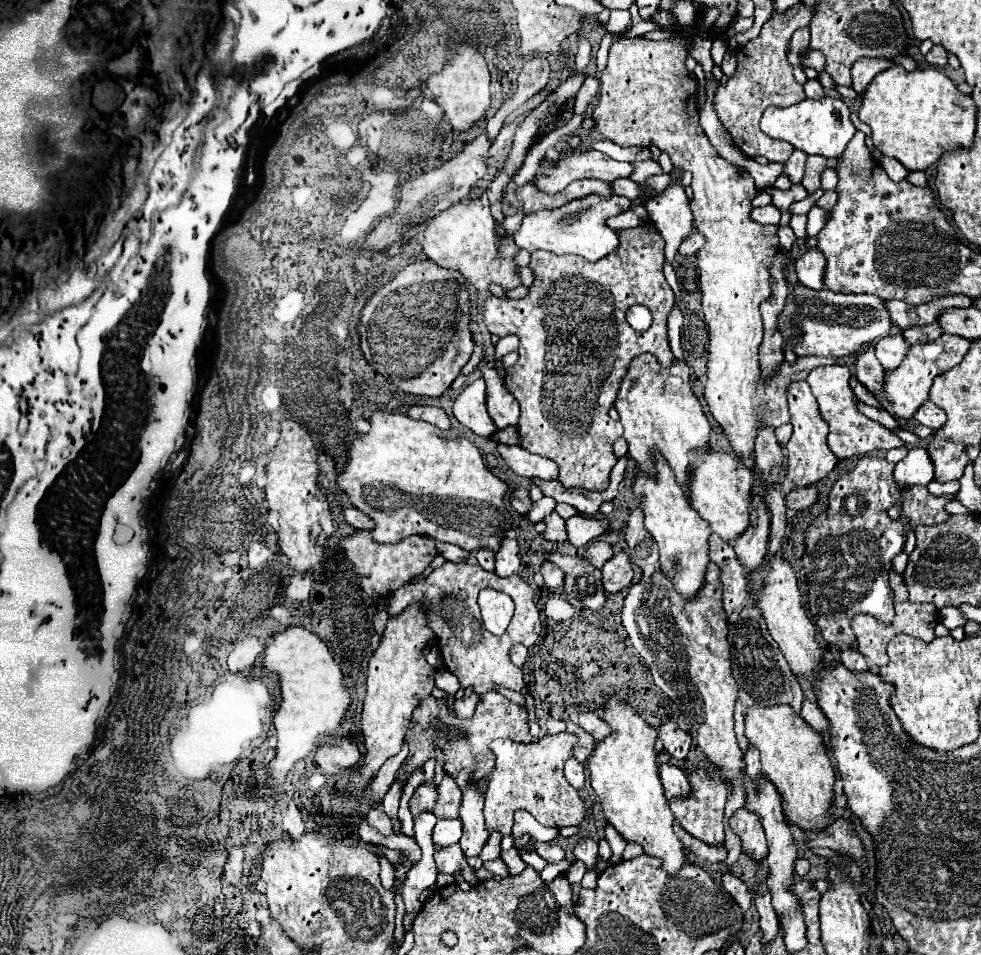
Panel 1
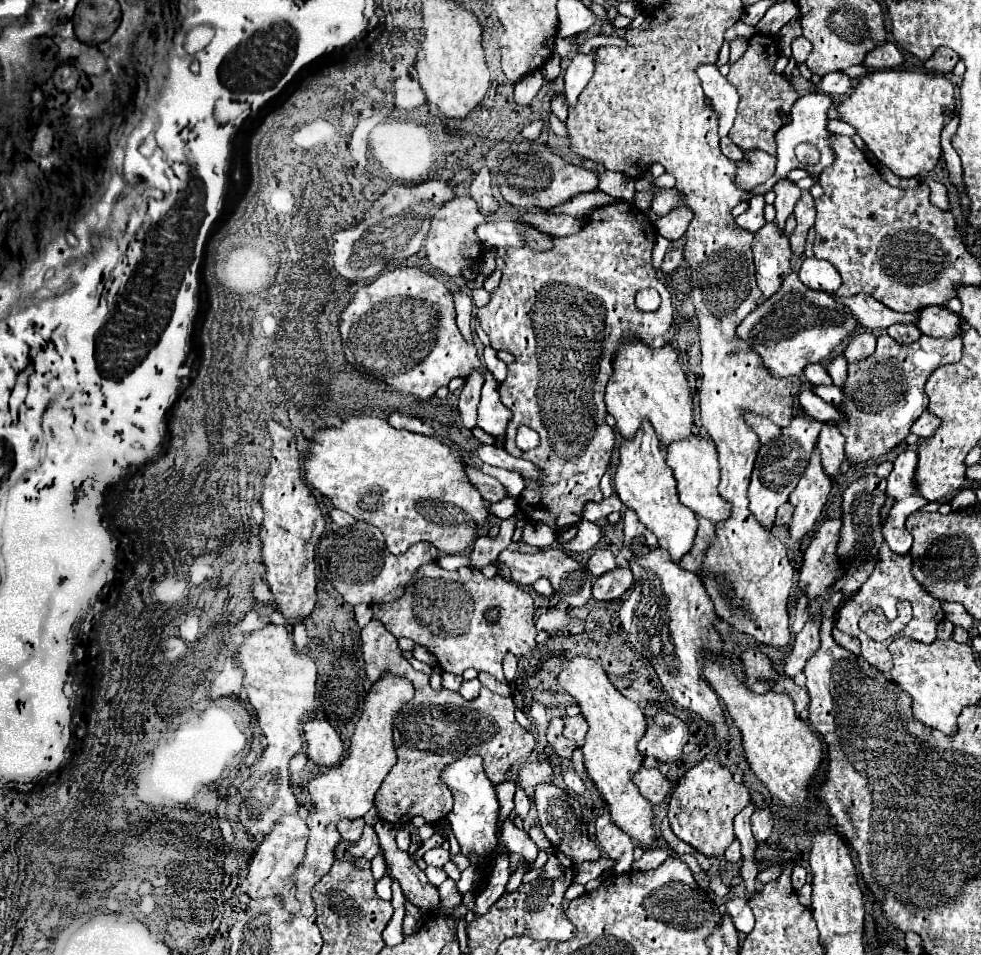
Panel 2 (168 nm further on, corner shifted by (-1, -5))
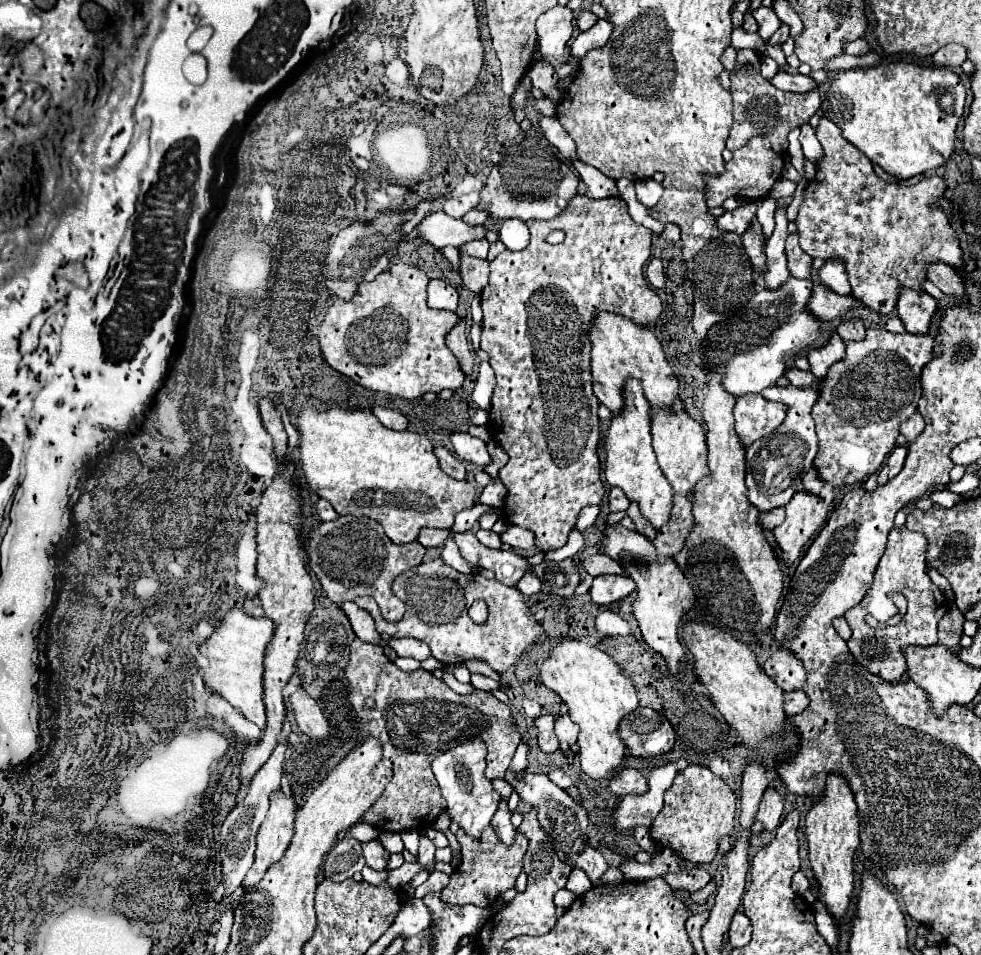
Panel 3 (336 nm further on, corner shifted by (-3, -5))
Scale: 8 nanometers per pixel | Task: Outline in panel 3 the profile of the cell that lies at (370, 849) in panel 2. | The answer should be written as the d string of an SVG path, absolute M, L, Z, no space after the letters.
M345 837L333 845L329 855L325 855L321 865L321 879L331 879L335 883L341 883L353 873L361 871L365 867L365 859L361 855L361 843L353 837Z

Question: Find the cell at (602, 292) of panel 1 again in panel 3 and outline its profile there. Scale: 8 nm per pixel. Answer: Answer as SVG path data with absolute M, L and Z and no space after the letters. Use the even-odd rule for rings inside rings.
M577 193L573 199L569 199L569 207L565 207L565 211L561 211L561 215L557 215L557 217L553 217L549 221L531 219L531 221L527 221L527 227L531 231L531 243L523 251L509 251L509 249L505 249L503 253L499 253L489 263L489 283L481 291L481 309L483 309L481 349L487 351L489 365L493 367L495 377L497 377L497 385L495 385L495 391L493 391L493 397L491 397L487 429L489 429L491 437L501 445L501 449L509 455L509 463L499 469L499 479L507 487L507 497L505 497L503 511L501 511L503 519L507 523L511 523L511 525L519 525L519 527L529 529L535 535L535 547L539 551L553 551L553 549L559 549L559 547L563 547L567 543L567 537L569 537L569 533L571 533L571 529L575 525L577 513L583 507L587 507L587 505L599 505L603 495L605 495L605 487L603 487L603 483L599 479L601 471L599 471L599 457L597 457L597 445L599 445L599 441L603 437L601 429L599 429L599 417L597 417L599 399L593 395L591 371L589 371L589 351L591 351L591 345L589 345L589 339L587 339L587 331L591 329L591 321L593 321L597 311L609 311L609 313L619 313L623 317L629 317L637 325L649 325L661 313L661 299L647 285L647 279L643 275L645 263L651 257L651 237L653 237L653 233L631 219L631 215L627 213L627 205L619 197L591 199L591 197L583 195L583 193ZM555 229L563 229L565 231L565 241L561 245L545 243L545 237L551 231L555 231Z

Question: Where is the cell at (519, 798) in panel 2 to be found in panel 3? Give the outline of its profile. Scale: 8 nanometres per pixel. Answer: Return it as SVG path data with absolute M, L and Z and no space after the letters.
M521 739L509 769L511 769L511 771L517 771L517 773L523 773L523 771L527 769L527 753L529 753L529 747L527 747L527 745L523 743L523 739Z

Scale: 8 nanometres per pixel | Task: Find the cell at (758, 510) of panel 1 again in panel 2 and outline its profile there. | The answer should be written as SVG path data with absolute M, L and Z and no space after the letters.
M795 413L795 419L791 421L791 425L781 429L781 435L777 439L773 439L769 445L761 445L755 461L755 469L751 475L751 483L749 483L749 511L765 529L773 527L777 507L783 505L789 493L797 487L797 481L805 471L809 455L817 443L819 431L821 431L819 421L807 415Z

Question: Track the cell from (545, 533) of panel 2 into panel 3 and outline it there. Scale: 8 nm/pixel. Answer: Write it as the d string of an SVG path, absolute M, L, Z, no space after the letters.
M511 525L505 533L501 533L501 541L513 549L533 549L535 547L533 535L529 535L527 529L515 527L515 525Z

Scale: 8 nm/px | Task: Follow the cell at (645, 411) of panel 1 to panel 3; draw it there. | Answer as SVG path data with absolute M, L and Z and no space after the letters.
M599 313L593 319L593 327L591 327L591 373L593 373L593 393L597 395L597 399L613 413L613 411L621 411L623 409L623 383L631 377L639 379L643 389L645 389L645 397L649 399L649 403L653 407L673 407L673 401L679 397L679 381L671 371L671 365L667 363L661 343L659 339L645 327L633 323L631 319L625 319L621 315L613 315L613 313Z

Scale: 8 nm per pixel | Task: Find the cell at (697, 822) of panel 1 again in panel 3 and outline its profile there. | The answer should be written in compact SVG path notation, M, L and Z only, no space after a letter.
M691 765L691 767L677 773L673 787L665 793L665 807L661 809L661 813L657 815L657 819L649 827L649 837L661 849L675 851L683 861L689 861L693 865L711 863L715 853L717 853L717 841L723 835L735 833L735 809L737 809L737 799L735 799L733 791L727 787L727 783L721 777L713 775L707 767Z

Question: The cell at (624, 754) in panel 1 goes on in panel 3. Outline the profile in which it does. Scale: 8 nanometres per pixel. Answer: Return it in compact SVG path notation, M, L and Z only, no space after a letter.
M561 641L551 651L539 671L541 683L557 693L569 709L569 717L579 725L579 759L581 769L591 779L607 777L613 769L621 767L625 757L625 743L617 733L619 721L639 707L635 687L615 659L581 641Z

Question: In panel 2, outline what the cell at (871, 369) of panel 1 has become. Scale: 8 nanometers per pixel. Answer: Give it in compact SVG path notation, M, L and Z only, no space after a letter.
M861 333L851 339L851 343L845 349L845 359L849 363L859 363L859 359L867 359L875 353L875 335L873 333Z

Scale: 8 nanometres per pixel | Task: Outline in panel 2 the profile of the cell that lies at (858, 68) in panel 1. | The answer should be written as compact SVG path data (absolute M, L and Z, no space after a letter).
M843 71L829 73L821 79L819 89L829 95L849 95L853 91L853 79L849 75L845 75Z

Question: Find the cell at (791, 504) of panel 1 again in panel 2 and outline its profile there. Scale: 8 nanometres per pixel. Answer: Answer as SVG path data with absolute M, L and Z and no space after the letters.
M787 501L779 507L777 511L777 519L775 519L775 525L787 525L791 521L791 515L793 515L793 505Z

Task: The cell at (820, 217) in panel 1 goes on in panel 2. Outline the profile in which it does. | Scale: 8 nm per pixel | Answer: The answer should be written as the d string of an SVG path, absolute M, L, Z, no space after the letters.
M815 257L803 259L803 265L799 269L799 279L807 287L811 287L815 291L825 291L829 295L833 295L841 285L841 279L839 279L839 273L835 271L835 267L831 267L831 263L827 263L827 261L821 261Z

